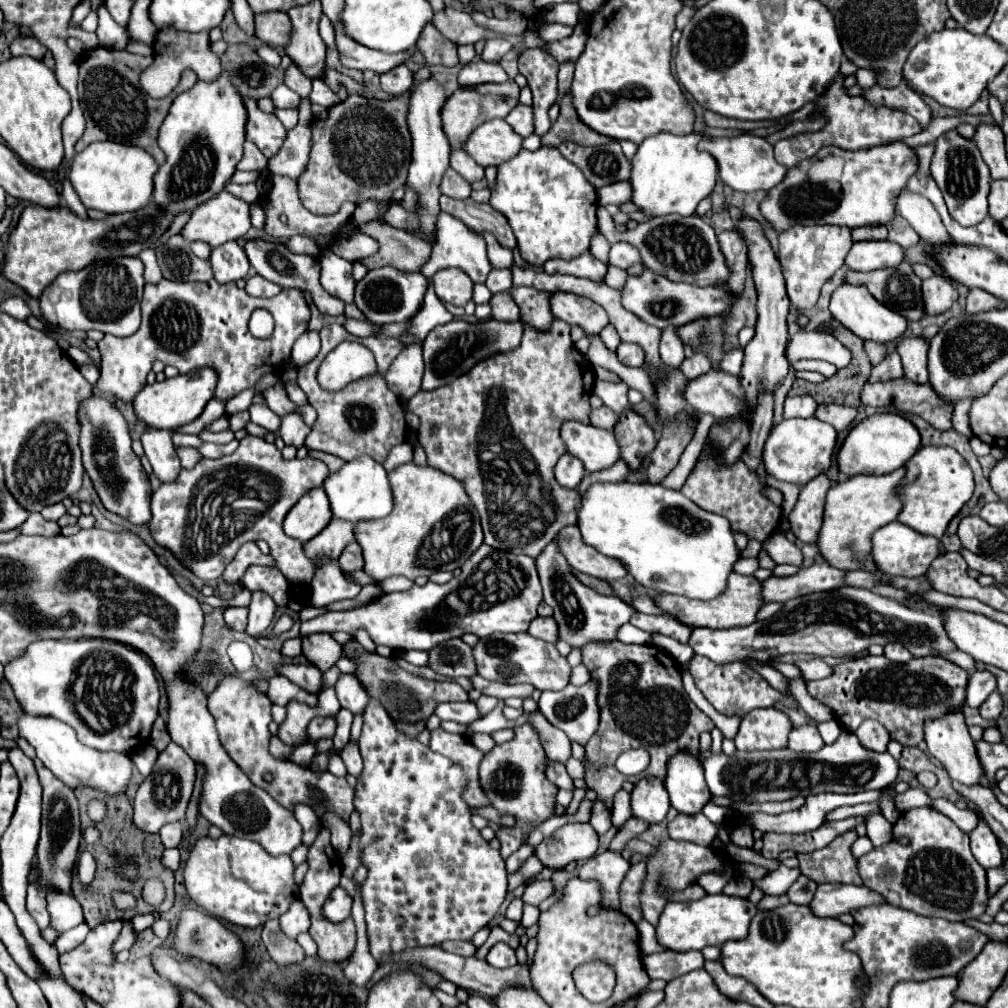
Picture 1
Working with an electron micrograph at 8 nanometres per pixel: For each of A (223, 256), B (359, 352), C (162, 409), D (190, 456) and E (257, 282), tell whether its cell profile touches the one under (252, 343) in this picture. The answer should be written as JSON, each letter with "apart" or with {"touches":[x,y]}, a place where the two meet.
{"A":{"touches":[223,283]},"B":"apart","C":{"touches":[204,367]},"D":"apart","E":{"touches":[261,297]}}

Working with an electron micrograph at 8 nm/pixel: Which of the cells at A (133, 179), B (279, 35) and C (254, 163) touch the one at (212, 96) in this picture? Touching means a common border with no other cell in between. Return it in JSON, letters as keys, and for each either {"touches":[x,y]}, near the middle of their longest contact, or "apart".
{"A":{"touches":[153,182]},"B":"apart","C":{"touches":[242,154]}}

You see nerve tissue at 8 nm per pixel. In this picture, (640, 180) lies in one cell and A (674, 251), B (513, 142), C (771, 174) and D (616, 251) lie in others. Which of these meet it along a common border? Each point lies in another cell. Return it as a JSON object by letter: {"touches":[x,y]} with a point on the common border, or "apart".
{"A":{"touches":[671,214]},"B":"apart","C":{"touches":[708,154]},"D":"apart"}

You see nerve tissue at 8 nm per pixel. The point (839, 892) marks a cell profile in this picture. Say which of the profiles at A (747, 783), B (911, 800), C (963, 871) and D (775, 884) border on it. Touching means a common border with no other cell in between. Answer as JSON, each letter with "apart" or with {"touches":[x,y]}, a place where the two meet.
{"A":"apart","B":"apart","C":{"touches":[874,891]},"D":"apart"}

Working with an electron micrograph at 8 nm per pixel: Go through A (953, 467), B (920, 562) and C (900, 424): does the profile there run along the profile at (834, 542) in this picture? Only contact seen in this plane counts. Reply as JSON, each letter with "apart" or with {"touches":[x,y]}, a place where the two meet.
{"A":{"touches":[898,494]},"B":{"touches":[875,531]},"C":{"touches":[874,473]}}

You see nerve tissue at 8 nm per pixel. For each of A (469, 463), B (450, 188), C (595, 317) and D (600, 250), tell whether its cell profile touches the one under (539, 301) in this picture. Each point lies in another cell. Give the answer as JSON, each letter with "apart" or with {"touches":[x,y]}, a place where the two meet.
{"A":{"touches":[538,330]},"B":"apart","C":{"touches":[550,306]},"D":"apart"}

